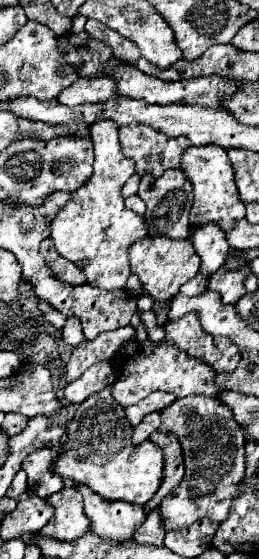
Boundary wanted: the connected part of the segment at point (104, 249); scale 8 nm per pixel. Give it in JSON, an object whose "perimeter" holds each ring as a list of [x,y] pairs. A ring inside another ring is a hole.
{"perimeter":[[[100,119],[90,127],[92,143],[94,143],[94,173],[84,187],[72,193],[68,205],[56,215],[54,223],[50,225],[50,239],[54,247],[64,259],[76,263],[80,269],[86,271],[88,283],[100,289],[122,289],[130,267],[126,265],[128,247],[146,237],[146,225],[142,216],[130,211],[122,199],[122,185],[134,173],[132,159],[124,157],[118,143],[118,127],[108,121]]]}

